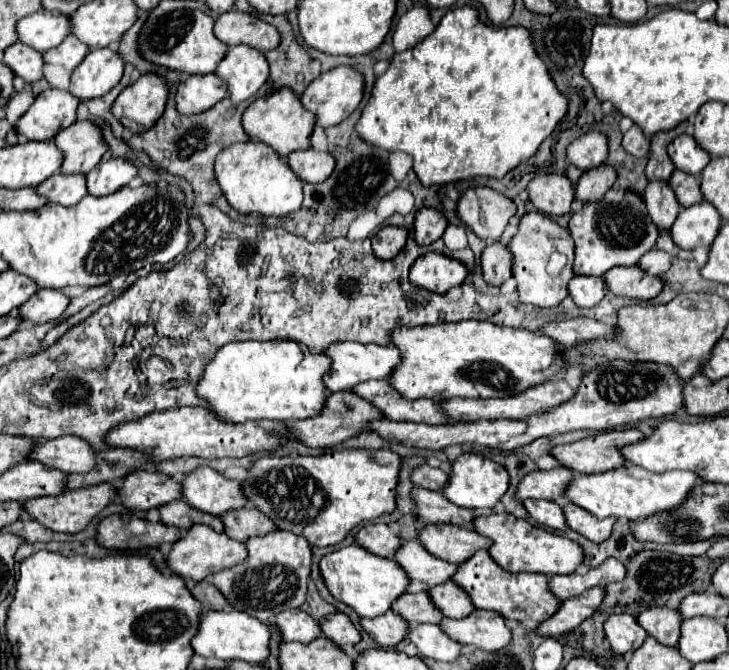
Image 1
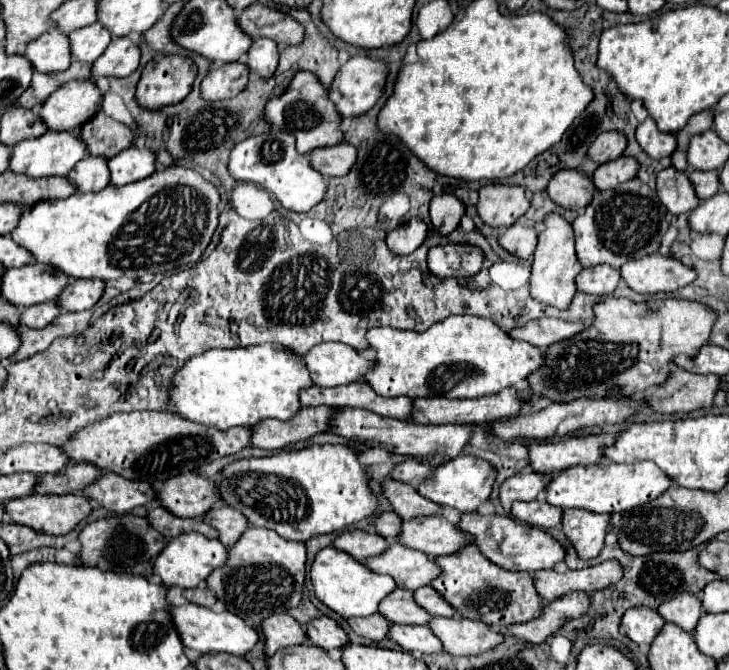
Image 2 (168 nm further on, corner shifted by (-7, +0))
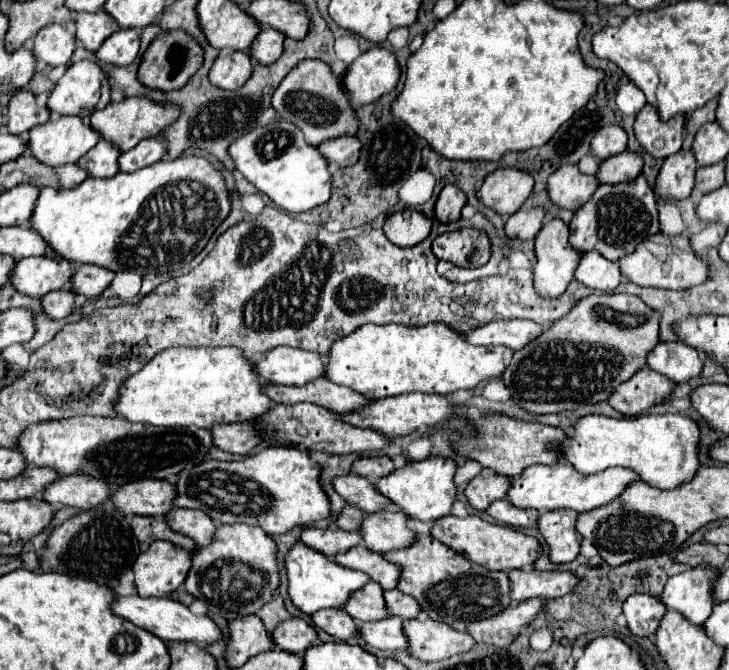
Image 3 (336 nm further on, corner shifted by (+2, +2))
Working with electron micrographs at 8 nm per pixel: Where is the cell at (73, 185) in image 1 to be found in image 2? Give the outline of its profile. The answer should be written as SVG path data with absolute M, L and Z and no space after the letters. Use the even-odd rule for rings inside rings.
M88 154L74 170L70 170L68 178L72 184L78 186L80 192L94 192L102 190L110 184L110 170L108 170L108 160L102 156L92 156Z

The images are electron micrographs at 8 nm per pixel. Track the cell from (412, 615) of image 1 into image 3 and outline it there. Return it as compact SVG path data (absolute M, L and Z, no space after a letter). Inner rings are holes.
M377 582L365 584L361 590L357 590L349 602L343 608L349 616L353 616L359 622L369 622L369 620L383 620L389 616L385 612L385 598L383 598L383 588Z

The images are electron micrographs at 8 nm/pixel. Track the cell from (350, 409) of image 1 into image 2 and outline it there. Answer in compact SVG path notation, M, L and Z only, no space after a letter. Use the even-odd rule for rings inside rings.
M316 406L300 408L298 414L286 422L282 420L264 420L258 426L252 426L250 446L262 450L278 450L298 440L306 440L318 432L328 430L328 420L334 416L334 408Z

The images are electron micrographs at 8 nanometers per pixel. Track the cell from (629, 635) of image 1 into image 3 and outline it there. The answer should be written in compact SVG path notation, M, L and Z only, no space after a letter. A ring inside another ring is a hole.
M633 594L623 602L623 616L631 634L635 636L653 636L663 614L665 606L661 600L649 594Z

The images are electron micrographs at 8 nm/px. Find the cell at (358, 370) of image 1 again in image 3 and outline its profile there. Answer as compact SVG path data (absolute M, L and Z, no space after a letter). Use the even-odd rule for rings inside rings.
M279 346L265 354L261 362L255 364L257 372L273 384L293 384L303 386L309 380L317 380L325 374L325 364L319 352Z

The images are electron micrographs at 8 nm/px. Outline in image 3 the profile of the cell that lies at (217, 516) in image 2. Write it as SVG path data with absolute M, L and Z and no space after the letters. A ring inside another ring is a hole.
M173 508L165 516L165 520L175 532L191 536L199 546L211 544L213 532L217 530L213 520L209 520L209 516L205 516L205 512L197 512L197 510L189 510L189 508L185 508L185 510Z

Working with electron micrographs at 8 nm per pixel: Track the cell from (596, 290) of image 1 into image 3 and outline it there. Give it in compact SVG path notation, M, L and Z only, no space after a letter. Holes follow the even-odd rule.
M587 252L575 270L575 278L589 288L613 292L621 280L621 270L617 262L605 260L599 252Z

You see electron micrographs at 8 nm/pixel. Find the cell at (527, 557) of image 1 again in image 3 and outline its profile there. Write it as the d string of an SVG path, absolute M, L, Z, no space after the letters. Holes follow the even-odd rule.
M443 516L441 520L437 520L431 528L431 534L447 544L449 548L453 548L455 552L463 554L465 558L469 558L475 564L481 564L489 570L513 570L513 568L531 568L535 564L535 560L541 556L541 544L537 542L537 538L527 536L511 526L505 524L495 524L495 522L487 522L479 516L465 516L465 518L457 518L457 516Z

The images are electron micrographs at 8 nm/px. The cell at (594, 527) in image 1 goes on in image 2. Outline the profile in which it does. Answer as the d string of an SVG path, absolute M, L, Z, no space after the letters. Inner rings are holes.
M564 510L562 530L568 542L574 546L578 558L596 558L604 546L604 536L608 532L606 514L590 514L590 510Z

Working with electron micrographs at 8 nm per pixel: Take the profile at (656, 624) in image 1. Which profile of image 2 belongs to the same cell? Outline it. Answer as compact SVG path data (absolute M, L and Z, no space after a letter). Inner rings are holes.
M682 592L676 598L662 602L658 612L666 622L674 622L682 626L682 630L694 632L700 616L704 614L704 608L702 608L702 600L696 594Z

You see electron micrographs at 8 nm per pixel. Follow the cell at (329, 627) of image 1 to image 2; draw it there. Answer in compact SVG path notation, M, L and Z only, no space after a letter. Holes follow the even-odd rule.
M318 616L314 620L310 620L304 626L306 638L324 650L332 650L332 648L342 648L344 644L348 644L348 636L346 632L328 616Z

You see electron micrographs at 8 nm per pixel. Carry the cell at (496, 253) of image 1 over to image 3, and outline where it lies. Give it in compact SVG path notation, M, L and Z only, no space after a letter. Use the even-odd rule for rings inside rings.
M529 208L529 210L515 212L505 222L505 236L519 240L519 242L533 240L535 234L541 230L543 216L545 216L543 208Z

